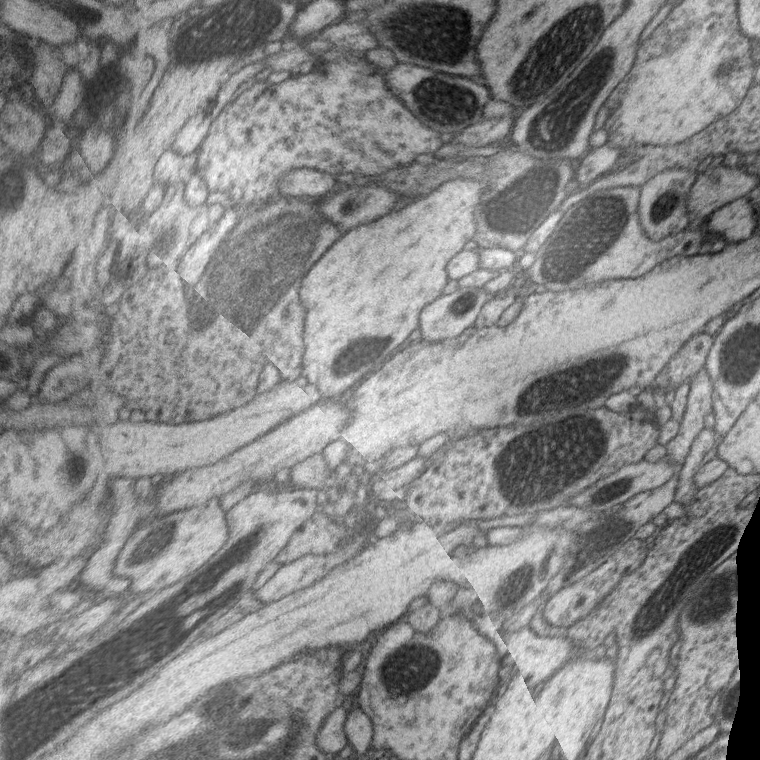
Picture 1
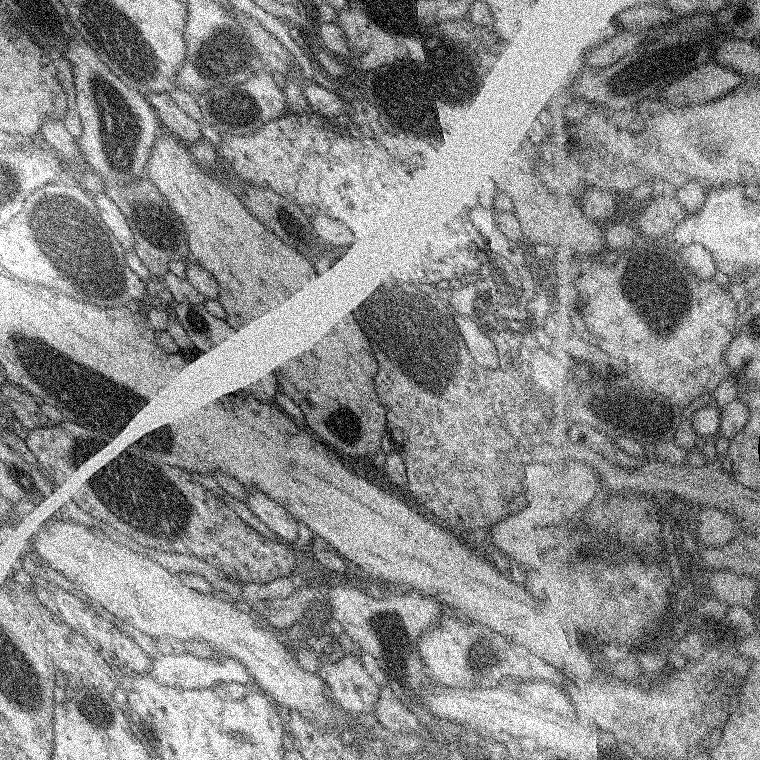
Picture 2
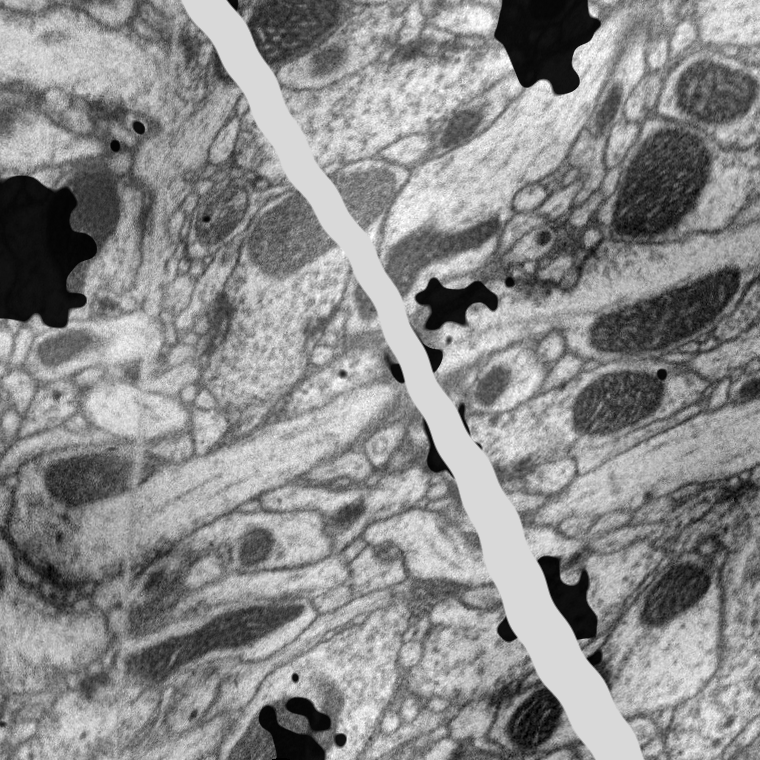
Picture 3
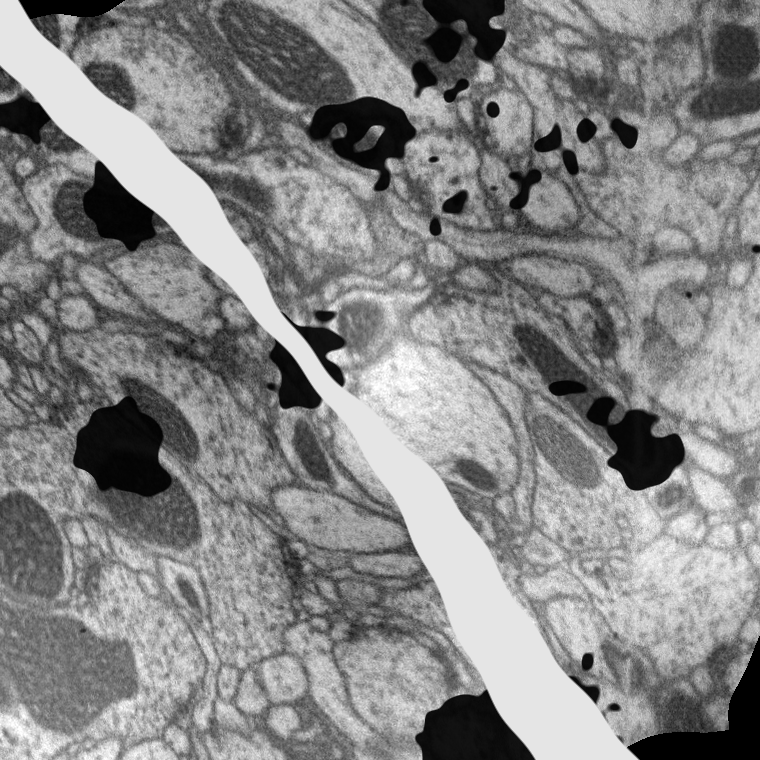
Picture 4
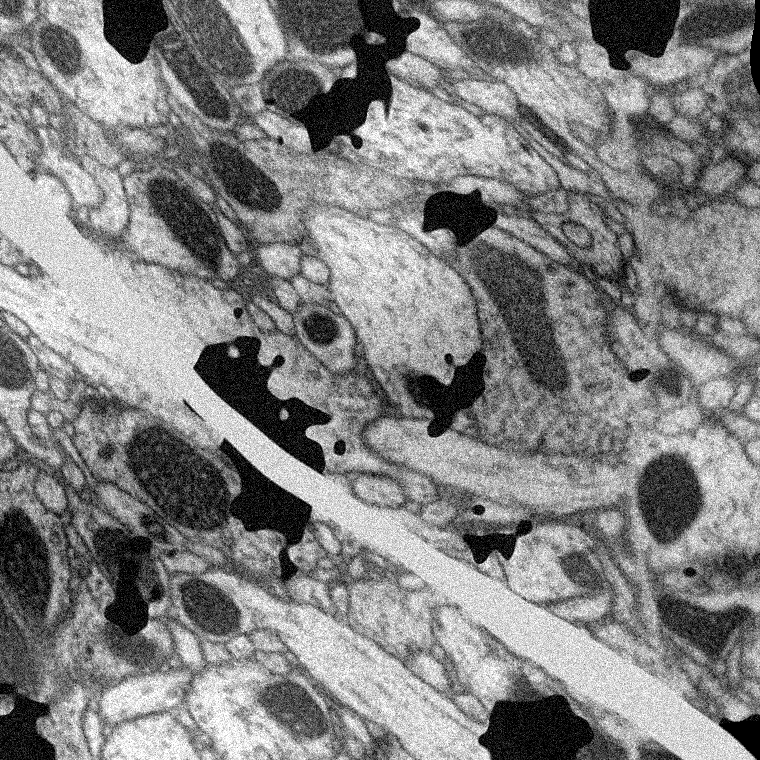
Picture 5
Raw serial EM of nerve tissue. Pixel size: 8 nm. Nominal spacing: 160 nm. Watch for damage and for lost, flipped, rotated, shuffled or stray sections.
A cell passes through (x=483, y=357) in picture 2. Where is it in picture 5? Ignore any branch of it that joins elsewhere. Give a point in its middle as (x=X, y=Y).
(x=529, y=231)

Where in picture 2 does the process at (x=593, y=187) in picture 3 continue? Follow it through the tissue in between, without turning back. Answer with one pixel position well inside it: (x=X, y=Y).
(x=160, y=238)

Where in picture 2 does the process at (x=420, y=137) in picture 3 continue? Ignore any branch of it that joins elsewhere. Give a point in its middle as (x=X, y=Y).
(x=334, y=235)

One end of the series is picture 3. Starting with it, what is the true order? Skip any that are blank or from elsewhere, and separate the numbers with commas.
3, 2, 1, 5, 4

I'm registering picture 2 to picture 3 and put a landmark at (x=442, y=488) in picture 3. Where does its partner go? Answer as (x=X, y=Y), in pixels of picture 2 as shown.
(x=280, y=579)

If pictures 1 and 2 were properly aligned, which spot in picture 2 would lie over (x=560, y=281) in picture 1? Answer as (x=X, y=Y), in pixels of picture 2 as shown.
(x=114, y=298)

